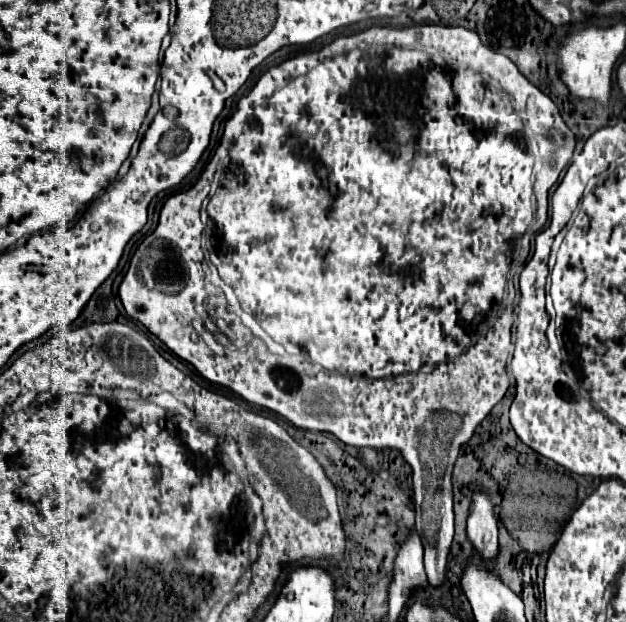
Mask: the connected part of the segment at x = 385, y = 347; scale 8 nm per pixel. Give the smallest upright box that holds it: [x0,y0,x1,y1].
[119,24,575,588]

